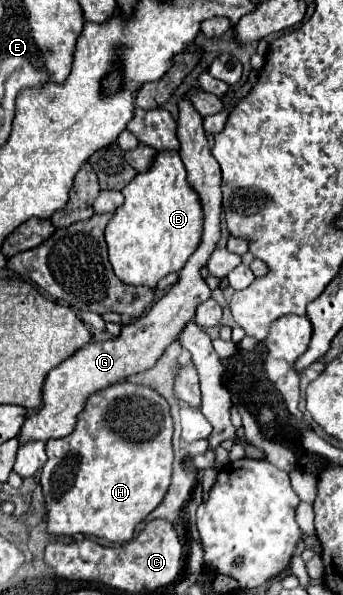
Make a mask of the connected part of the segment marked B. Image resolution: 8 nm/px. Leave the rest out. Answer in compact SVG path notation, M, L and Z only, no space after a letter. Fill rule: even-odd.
M174 150L156 152L152 166L136 174L122 190L124 206L106 226L108 258L114 274L132 286L156 286L170 272L180 272L202 242L202 202L186 180L184 164Z

